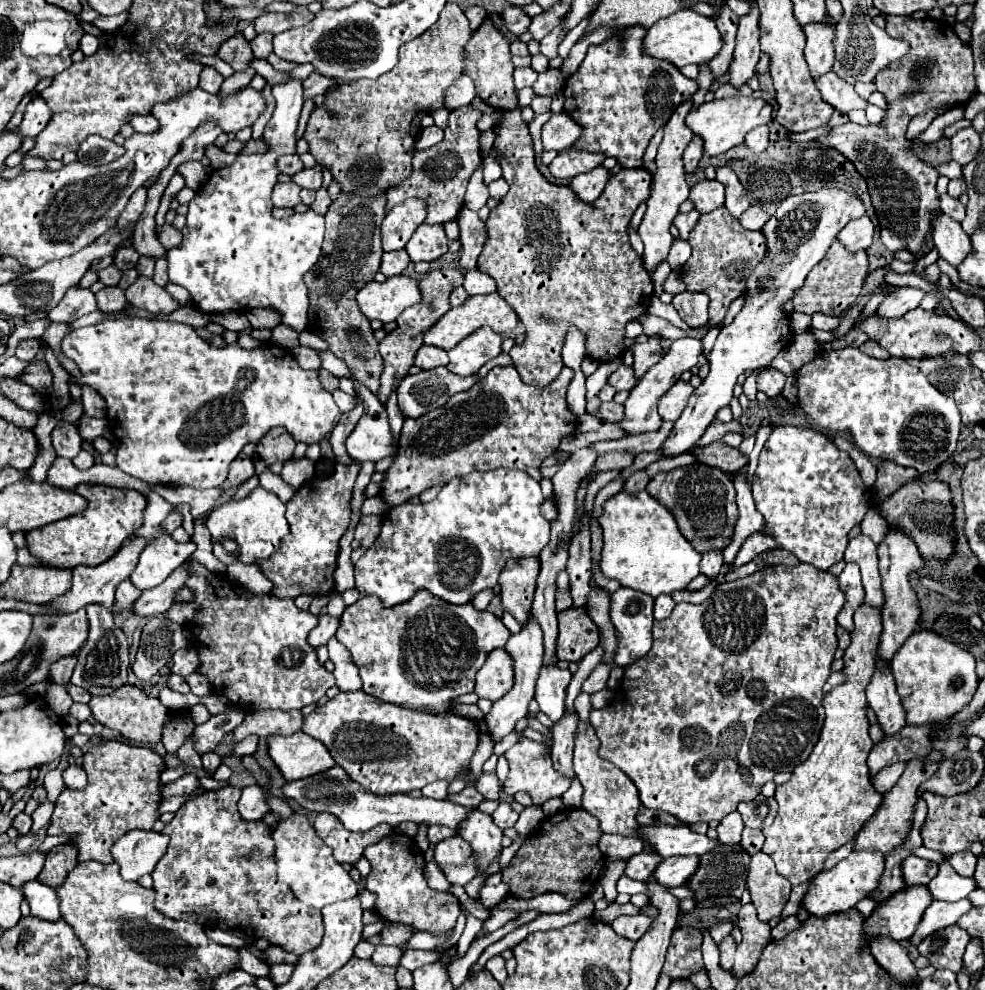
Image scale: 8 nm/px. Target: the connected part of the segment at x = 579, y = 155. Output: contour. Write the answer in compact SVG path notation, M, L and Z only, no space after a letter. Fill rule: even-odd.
M565 149L561 151L549 165L549 171L559 177L559 179L571 179L579 173L587 173L591 169L595 169L597 165L601 165L601 161L605 159L603 153L591 153L585 149Z

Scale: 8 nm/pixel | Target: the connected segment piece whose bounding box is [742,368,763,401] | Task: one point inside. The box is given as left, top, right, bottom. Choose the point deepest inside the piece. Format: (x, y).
(749, 387)

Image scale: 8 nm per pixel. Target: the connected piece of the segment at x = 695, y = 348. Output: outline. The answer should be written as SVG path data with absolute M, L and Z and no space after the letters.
M683 337L683 339L671 341L671 347L665 351L663 359L661 359L657 365L653 365L653 367L643 375L643 379L639 381L639 385L635 385L635 387L631 389L631 395L629 395L629 399L625 401L625 419L621 421L621 427L623 427L627 433L631 433L631 435L659 429L661 423L663 423L663 419L661 419L659 413L657 413L657 401L659 401L659 397L679 379L679 375L681 375L683 371L689 371L689 369L693 369L693 367L697 365L699 355L703 355L703 343L701 343L701 339Z

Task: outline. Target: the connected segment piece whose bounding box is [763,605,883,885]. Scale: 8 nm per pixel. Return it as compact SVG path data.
M861 605L855 613L851 645L843 655L845 683L831 689L823 699L825 725L819 741L809 759L797 765L791 779L775 791L779 811L775 821L763 829L763 851L775 861L777 873L787 877L793 885L815 877L823 869L827 855L835 847L849 843L883 801L883 795L877 793L869 781L867 755L873 741L869 737L869 721L865 717L865 687L871 679L871 671L875 671L873 653L879 643L881 629L881 615L875 615L875 611L867 611L867 605Z

